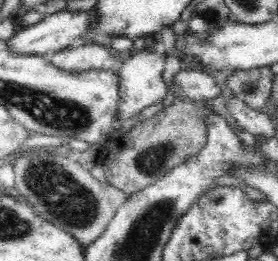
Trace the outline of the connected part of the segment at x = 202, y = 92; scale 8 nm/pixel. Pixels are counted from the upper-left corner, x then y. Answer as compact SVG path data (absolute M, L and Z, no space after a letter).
M190 68L179 71L172 79L170 87L174 96L180 99L212 100L222 92L212 75Z

